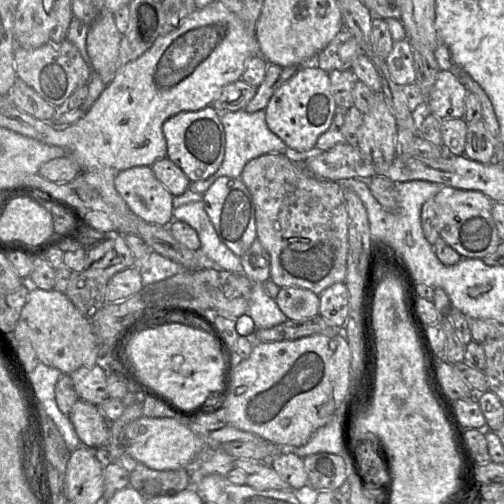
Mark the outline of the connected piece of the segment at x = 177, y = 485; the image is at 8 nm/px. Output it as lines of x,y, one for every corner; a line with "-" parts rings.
138,462
130,473
130,486
145,501
157,496
172,495
189,487
188,470
154,470

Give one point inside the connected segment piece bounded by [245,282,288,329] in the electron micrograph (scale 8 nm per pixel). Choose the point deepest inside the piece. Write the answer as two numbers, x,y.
263,310

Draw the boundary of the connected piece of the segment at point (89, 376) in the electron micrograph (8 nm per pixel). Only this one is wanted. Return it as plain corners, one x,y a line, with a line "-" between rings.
97,363
93,367
81,367
70,376
80,400
99,406
109,398
103,363

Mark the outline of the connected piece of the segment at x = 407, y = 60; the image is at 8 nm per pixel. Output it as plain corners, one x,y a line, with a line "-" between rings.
407,39
397,41
386,59
393,81
400,87
416,81
414,57

